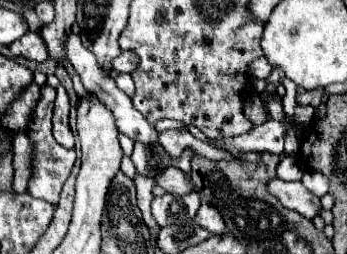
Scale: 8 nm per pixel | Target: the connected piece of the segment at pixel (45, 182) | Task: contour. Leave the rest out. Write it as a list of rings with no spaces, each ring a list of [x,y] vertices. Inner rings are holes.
[[[44,85],[42,87],[42,97],[38,101],[38,107],[32,115],[32,123],[30,123],[30,129],[28,129],[28,135],[30,139],[34,141],[36,145],[36,153],[34,153],[34,173],[30,177],[30,183],[28,183],[28,193],[36,199],[44,199],[52,205],[58,205],[58,199],[60,199],[60,189],[66,181],[66,177],[70,175],[72,167],[74,167],[74,161],[76,161],[76,155],[74,155],[74,149],[64,149],[62,145],[56,143],[56,139],[52,137],[52,111],[54,111],[54,97],[56,97],[56,89],[54,87],[48,87]]]

